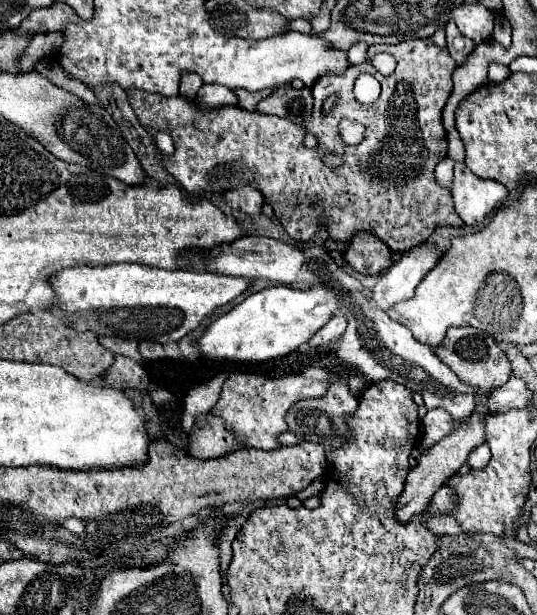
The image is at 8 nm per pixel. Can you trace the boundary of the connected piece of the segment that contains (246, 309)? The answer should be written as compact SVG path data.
M268 287L264 291L252 293L240 305L210 323L204 335L196 341L196 347L206 357L218 357L222 361L242 361L242 363L264 363L276 357L286 357L298 351L312 333L338 309L340 291L330 291L328 287L312 287L308 291L296 291L292 287Z

